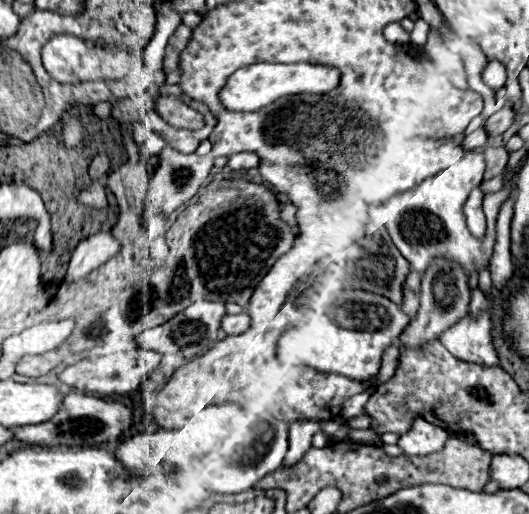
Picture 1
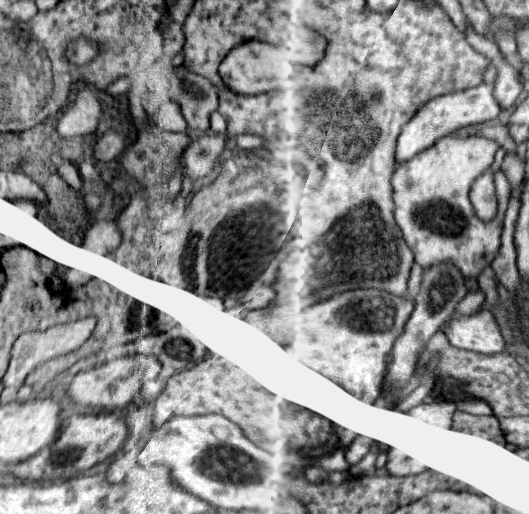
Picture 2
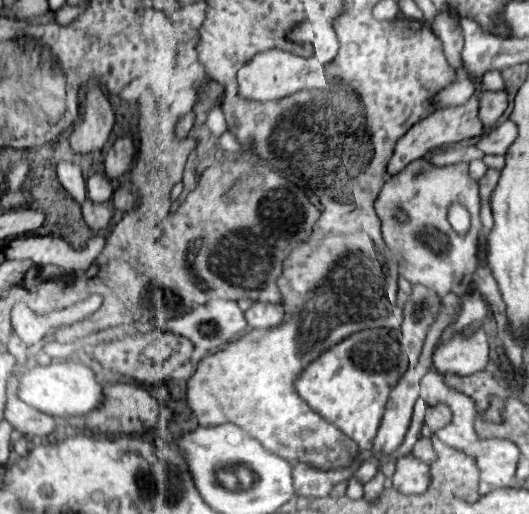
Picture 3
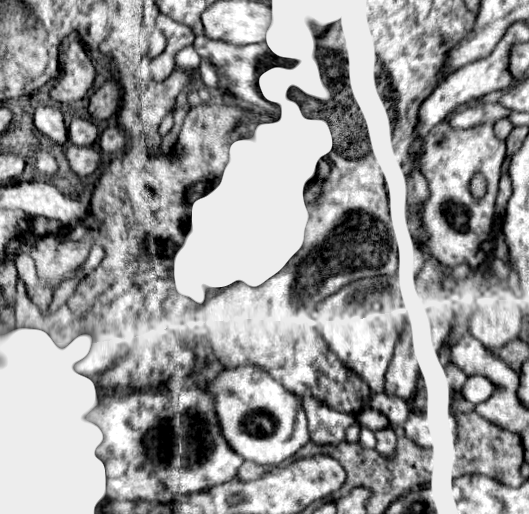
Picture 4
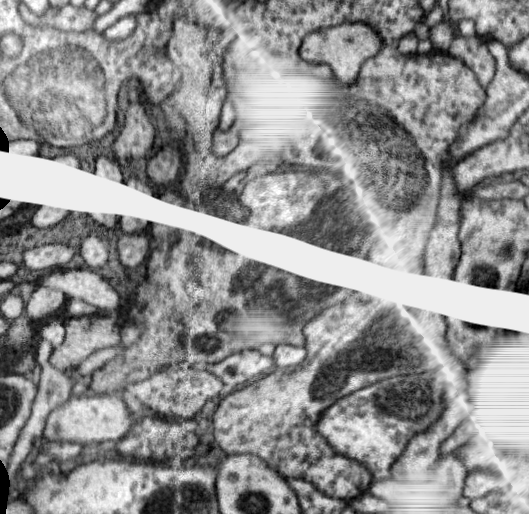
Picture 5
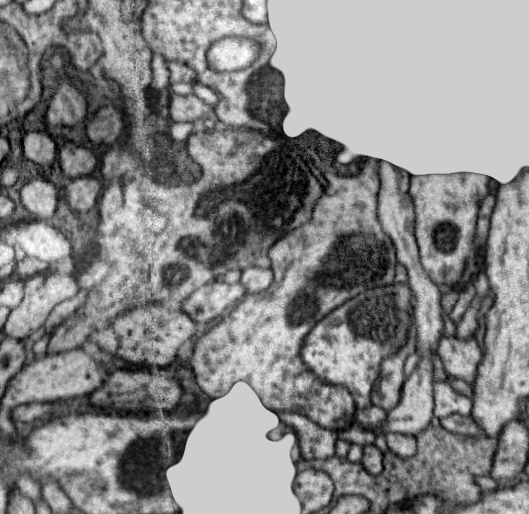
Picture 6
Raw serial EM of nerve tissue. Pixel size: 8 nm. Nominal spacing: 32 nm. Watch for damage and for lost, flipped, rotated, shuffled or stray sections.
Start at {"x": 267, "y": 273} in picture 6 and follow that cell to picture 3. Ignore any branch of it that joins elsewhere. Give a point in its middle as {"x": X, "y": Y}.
{"x": 261, "y": 315}

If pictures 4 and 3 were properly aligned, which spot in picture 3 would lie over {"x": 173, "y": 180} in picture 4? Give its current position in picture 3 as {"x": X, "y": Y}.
{"x": 178, "y": 235}

